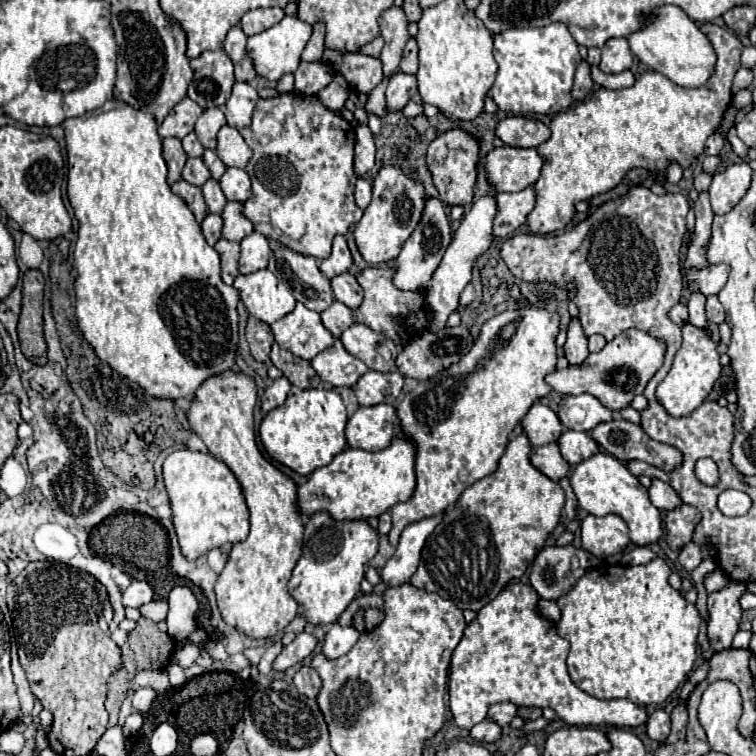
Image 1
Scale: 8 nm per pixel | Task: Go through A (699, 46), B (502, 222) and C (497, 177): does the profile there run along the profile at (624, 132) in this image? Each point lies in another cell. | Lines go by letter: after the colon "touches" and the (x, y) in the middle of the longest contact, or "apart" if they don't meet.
A: touches (698, 85)
B: touches (533, 206)
C: touches (542, 165)

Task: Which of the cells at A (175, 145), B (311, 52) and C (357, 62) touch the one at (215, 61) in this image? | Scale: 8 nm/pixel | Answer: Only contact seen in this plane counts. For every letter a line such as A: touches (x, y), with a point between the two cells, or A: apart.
A: apart
B: apart
C: apart

